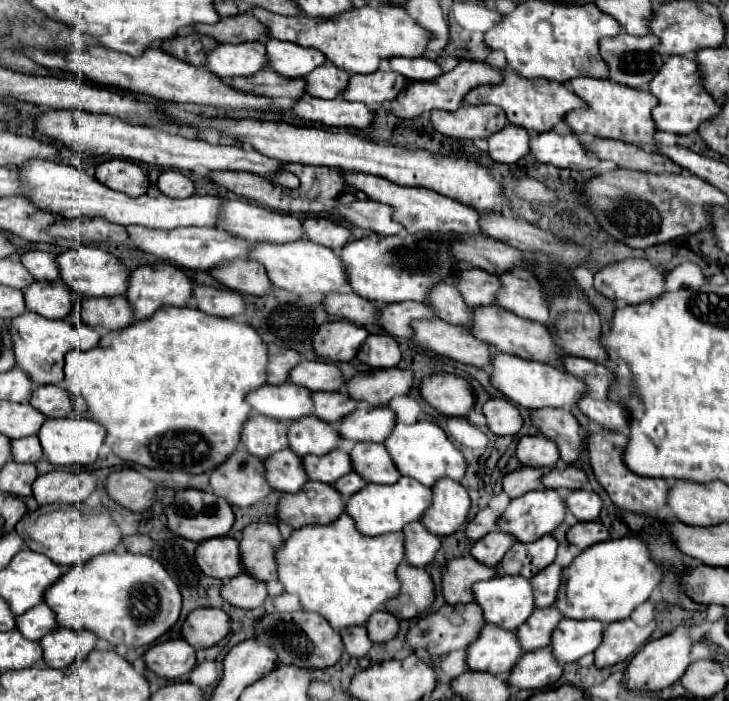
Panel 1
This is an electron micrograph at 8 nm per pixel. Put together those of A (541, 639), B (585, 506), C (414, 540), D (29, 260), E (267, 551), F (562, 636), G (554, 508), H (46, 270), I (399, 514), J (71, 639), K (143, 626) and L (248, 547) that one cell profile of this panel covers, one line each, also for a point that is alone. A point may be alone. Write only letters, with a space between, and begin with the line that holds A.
A
B
C
D H
E L
F
G
I
J
K

